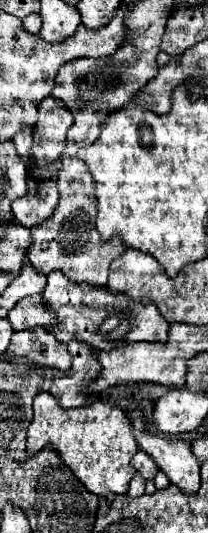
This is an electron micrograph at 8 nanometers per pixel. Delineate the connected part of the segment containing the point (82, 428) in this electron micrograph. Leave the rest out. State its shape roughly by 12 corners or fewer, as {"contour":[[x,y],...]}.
{"contour":[[35,395],[27,455],[53,445],[91,493],[127,493],[139,447],[107,399]]}

